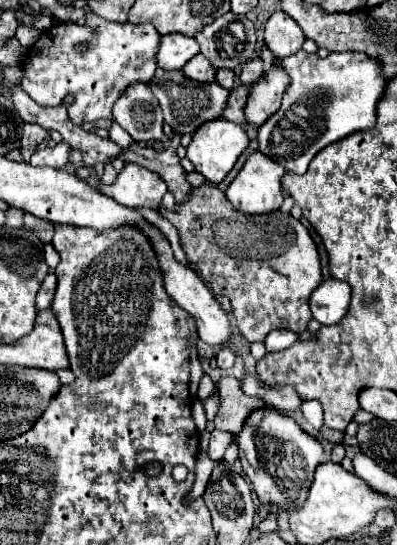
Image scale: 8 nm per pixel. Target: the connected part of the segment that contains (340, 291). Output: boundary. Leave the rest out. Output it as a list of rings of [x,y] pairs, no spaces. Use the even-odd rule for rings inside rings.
[[[335,278],[321,282],[309,298],[313,318],[325,326],[339,322],[347,314],[349,296],[351,296],[351,288],[347,282]]]

